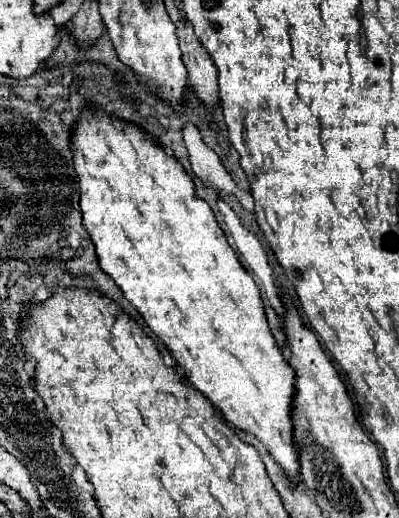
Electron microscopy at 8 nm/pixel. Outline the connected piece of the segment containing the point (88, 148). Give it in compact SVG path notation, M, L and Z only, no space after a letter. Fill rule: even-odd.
M86 112L84 116L80 116L74 138L72 138L72 150L74 150L74 168L76 168L78 178L80 178L80 208L82 208L82 216L84 216L84 228L88 230L90 238L96 246L96 256L98 256L100 268L118 284L124 298L138 310L138 314L144 318L144 322L152 330L152 334L168 348L168 352L172 354L176 364L184 370L186 382L190 382L196 390L200 390L220 410L222 418L232 428L238 428L238 430L244 430L244 432L256 436L264 444L264 448L270 452L270 456L280 464L280 468L284 470L284 476L292 484L296 484L296 488L306 490L306 486L300 478L300 460L298 460L300 452L296 450L296 444L294 444L294 422L292 422L294 394L296 394L294 368L284 360L284 356L282 356L282 352L280 352L280 348L278 348L278 344L268 328L258 286L254 284L252 276L240 264L236 252L226 242L226 236L220 230L212 208L204 200L196 198L192 178L184 172L182 164L174 156L168 156L160 146L156 146L156 142L144 130L140 130L134 124L126 124L122 120L112 120L112 116L92 116L92 112Z

